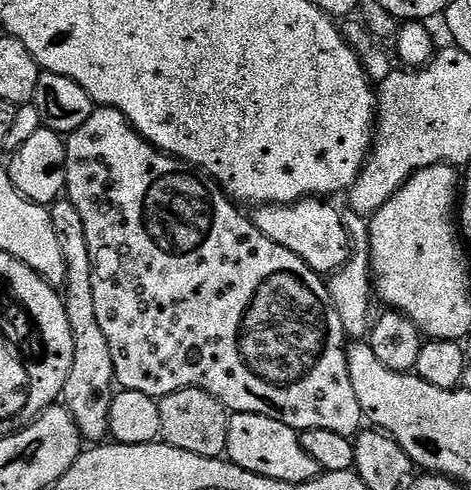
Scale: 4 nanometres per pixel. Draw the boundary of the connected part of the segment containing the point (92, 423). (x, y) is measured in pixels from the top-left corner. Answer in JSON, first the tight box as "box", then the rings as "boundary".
{"box":[48,199,116,443],"boundary":[[[61,199],[54,202],[48,209],[48,214],[50,224],[54,226],[54,235],[58,235],[58,247],[62,247],[62,259],[68,268],[64,276],[62,296],[66,315],[70,319],[70,331],[74,335],[74,363],[66,379],[62,401],[70,411],[81,438],[88,443],[100,443],[108,437],[108,412],[112,406],[116,376],[106,335],[102,327],[98,327],[98,315],[94,311],[90,247],[86,247],[82,215],[72,201]]]}

